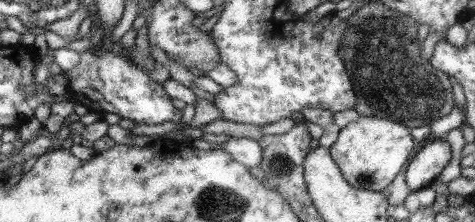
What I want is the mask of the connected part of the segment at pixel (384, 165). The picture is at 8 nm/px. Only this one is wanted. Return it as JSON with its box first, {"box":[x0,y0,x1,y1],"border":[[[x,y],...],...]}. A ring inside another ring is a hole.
{"box":[330,116,414,192],"border":[[[360,116],[357,121],[348,123],[339,131],[338,137],[334,145],[330,147],[331,156],[335,158],[336,164],[343,172],[343,176],[347,178],[352,186],[358,189],[372,190],[373,192],[381,192],[384,187],[388,187],[394,177],[406,167],[406,163],[412,159],[414,155],[414,139],[408,126],[392,122],[386,119],[376,117]]]}

